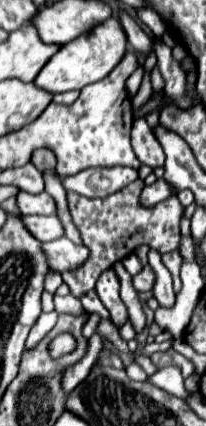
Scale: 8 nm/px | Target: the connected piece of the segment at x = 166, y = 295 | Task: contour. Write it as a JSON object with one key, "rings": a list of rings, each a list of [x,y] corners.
{"rings":[[[150,250],[148,254],[148,262],[152,266],[152,270],[156,272],[156,284],[154,284],[154,296],[160,302],[160,306],[164,308],[172,308],[174,306],[174,290],[172,290],[172,276],[166,270],[166,266],[160,260],[160,254],[156,254],[154,250]]]}

